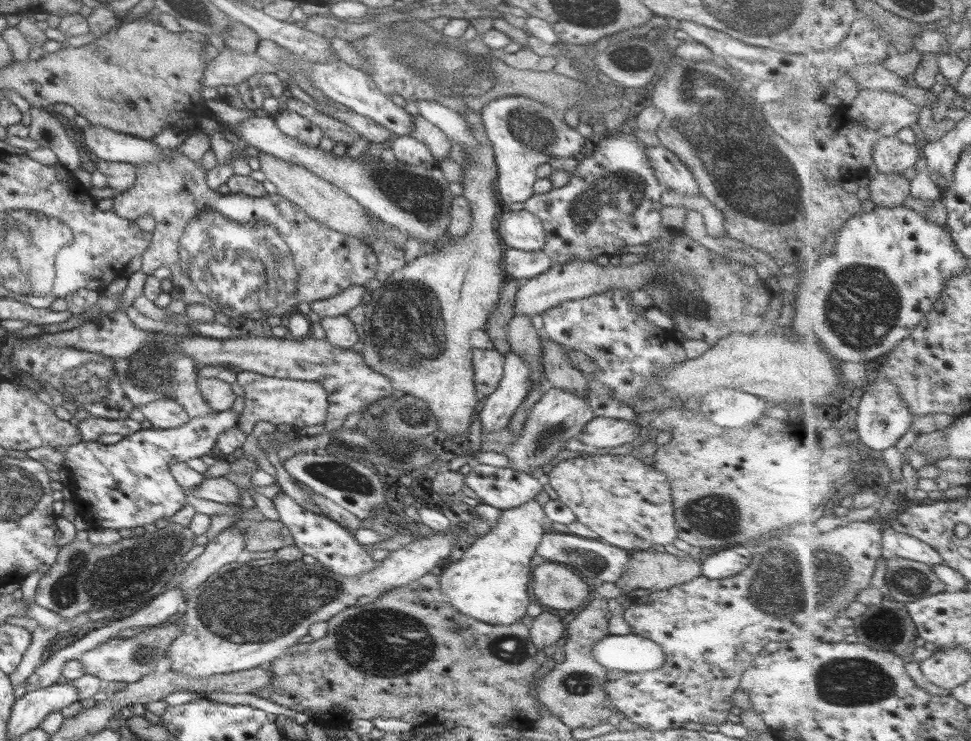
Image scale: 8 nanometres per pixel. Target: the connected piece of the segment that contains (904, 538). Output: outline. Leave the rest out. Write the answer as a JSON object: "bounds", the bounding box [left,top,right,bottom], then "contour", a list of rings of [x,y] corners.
{"bounds":[883,525,944,566],"contour":[[[885,525],[883,532],[883,548],[888,554],[895,554],[909,560],[916,560],[929,566],[944,564],[944,558],[940,552],[937,552],[933,546],[910,536],[895,531],[893,526]]]}

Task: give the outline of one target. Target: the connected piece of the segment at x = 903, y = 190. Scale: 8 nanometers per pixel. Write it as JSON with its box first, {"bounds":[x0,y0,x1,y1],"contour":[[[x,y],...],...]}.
{"bounds":[869,171,912,208],"contour":[[[878,171],[870,180],[869,193],[874,206],[893,208],[903,205],[907,197],[912,194],[912,184],[903,177],[903,174],[885,174]]]}

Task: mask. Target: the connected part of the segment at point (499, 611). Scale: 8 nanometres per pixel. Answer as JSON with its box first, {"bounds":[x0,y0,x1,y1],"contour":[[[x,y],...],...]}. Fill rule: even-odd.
{"bounds":[438,500,546,625],"contour":[[[534,500],[515,508],[502,510],[494,525],[484,527],[483,534],[466,548],[459,560],[446,562],[441,575],[438,576],[439,590],[447,597],[449,604],[461,614],[474,618],[488,625],[510,625],[525,615],[525,608],[531,602],[527,595],[530,586],[529,562],[533,562],[534,552],[541,542],[541,524],[545,522],[546,516],[542,508]]]}

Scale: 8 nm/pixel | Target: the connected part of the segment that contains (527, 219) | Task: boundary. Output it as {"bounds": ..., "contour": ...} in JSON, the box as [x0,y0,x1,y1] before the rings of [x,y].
{"bounds":[496,209,544,252],"contour":[[[504,209],[497,220],[496,234],[505,246],[525,252],[535,252],[543,248],[544,232],[541,221],[521,209]]]}

